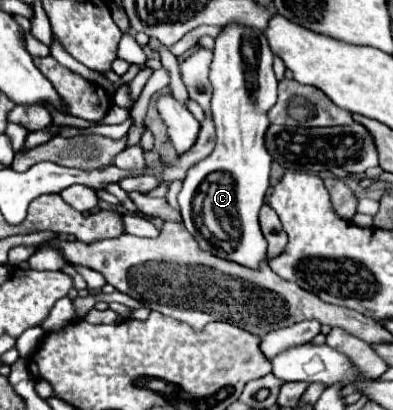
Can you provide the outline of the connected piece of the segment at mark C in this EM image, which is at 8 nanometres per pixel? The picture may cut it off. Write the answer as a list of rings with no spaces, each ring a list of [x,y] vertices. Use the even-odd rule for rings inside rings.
[[[236,22],[226,24],[216,36],[210,82],[214,88],[212,114],[218,136],[216,148],[208,158],[188,170],[178,194],[180,214],[202,250],[242,266],[258,268],[266,256],[266,240],[258,226],[258,212],[270,188],[272,162],[264,146],[264,132],[270,124],[266,112],[276,104],[278,86],[272,70],[272,50],[264,32]]]

